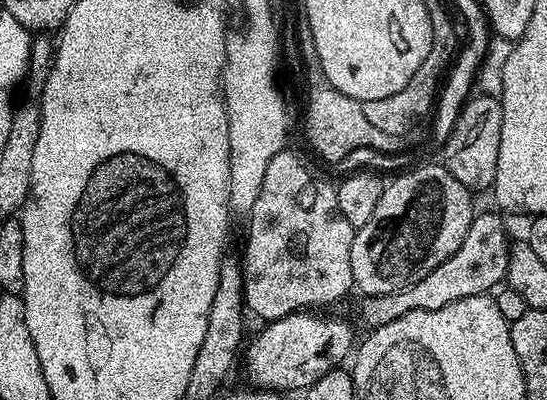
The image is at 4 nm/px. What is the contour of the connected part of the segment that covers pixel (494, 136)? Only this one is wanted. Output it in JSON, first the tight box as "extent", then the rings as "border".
{"extent":[443,93,502,190],"border":[[[481,93],[471,96],[464,104],[451,135],[443,142],[443,166],[456,180],[462,181],[471,190],[487,190],[496,179],[501,127],[502,111],[499,98]]]}

